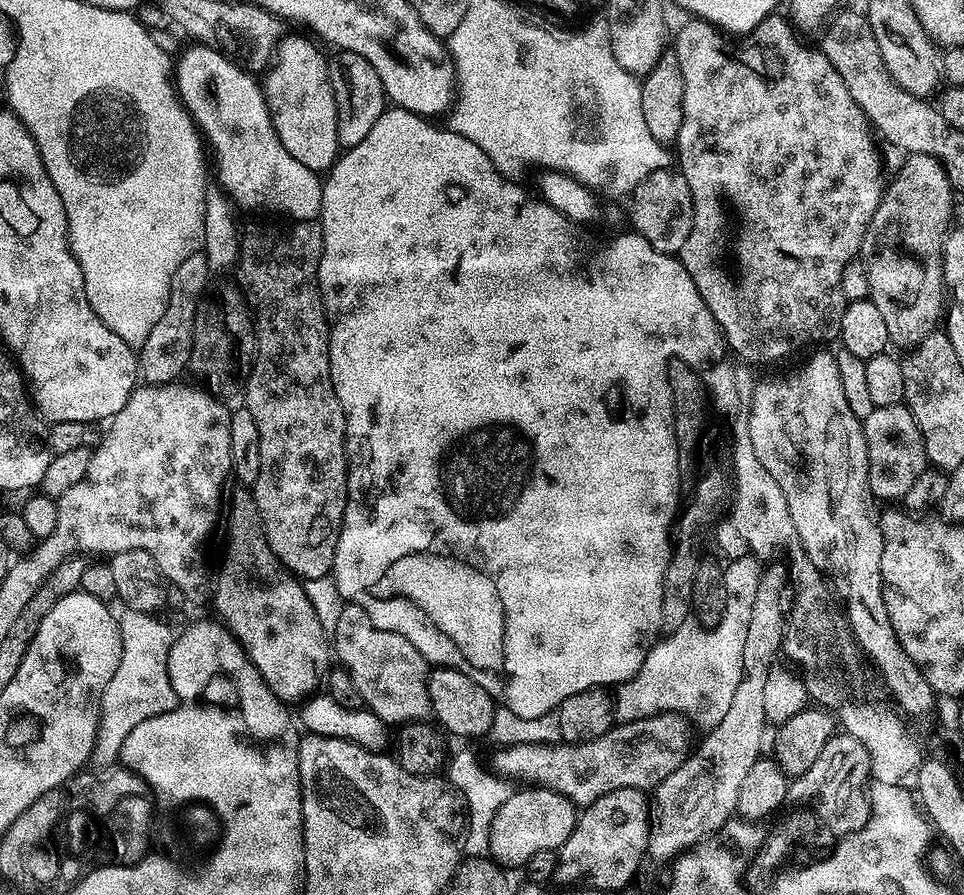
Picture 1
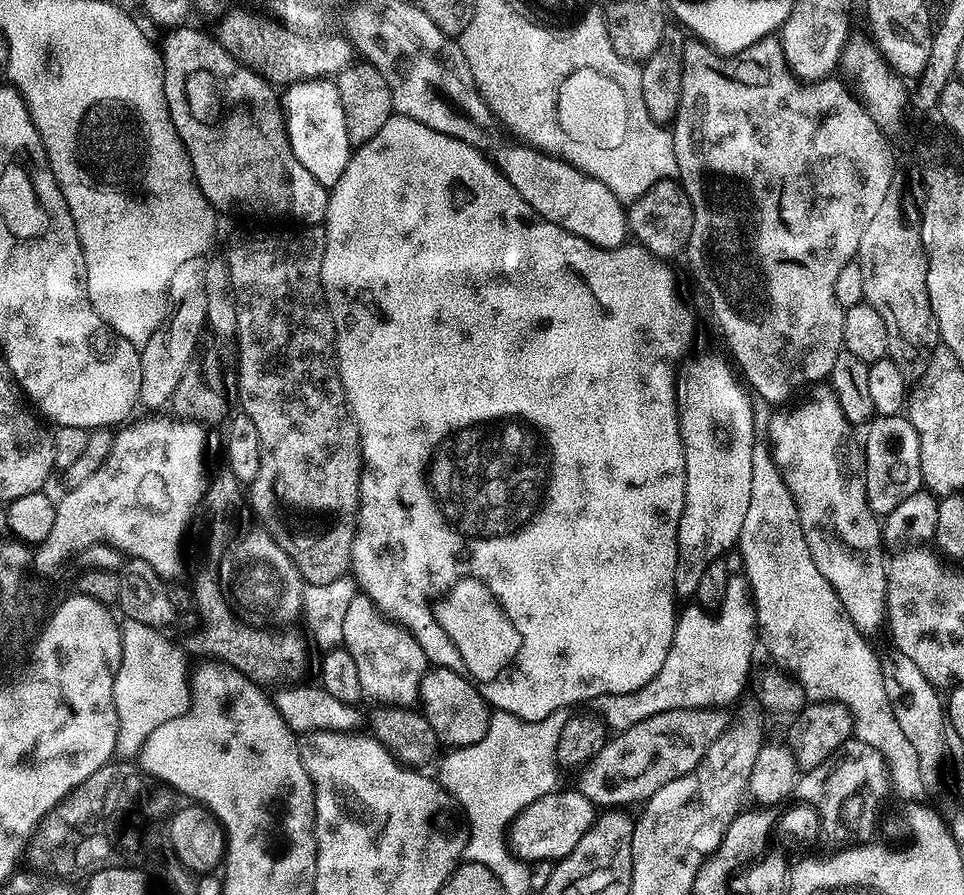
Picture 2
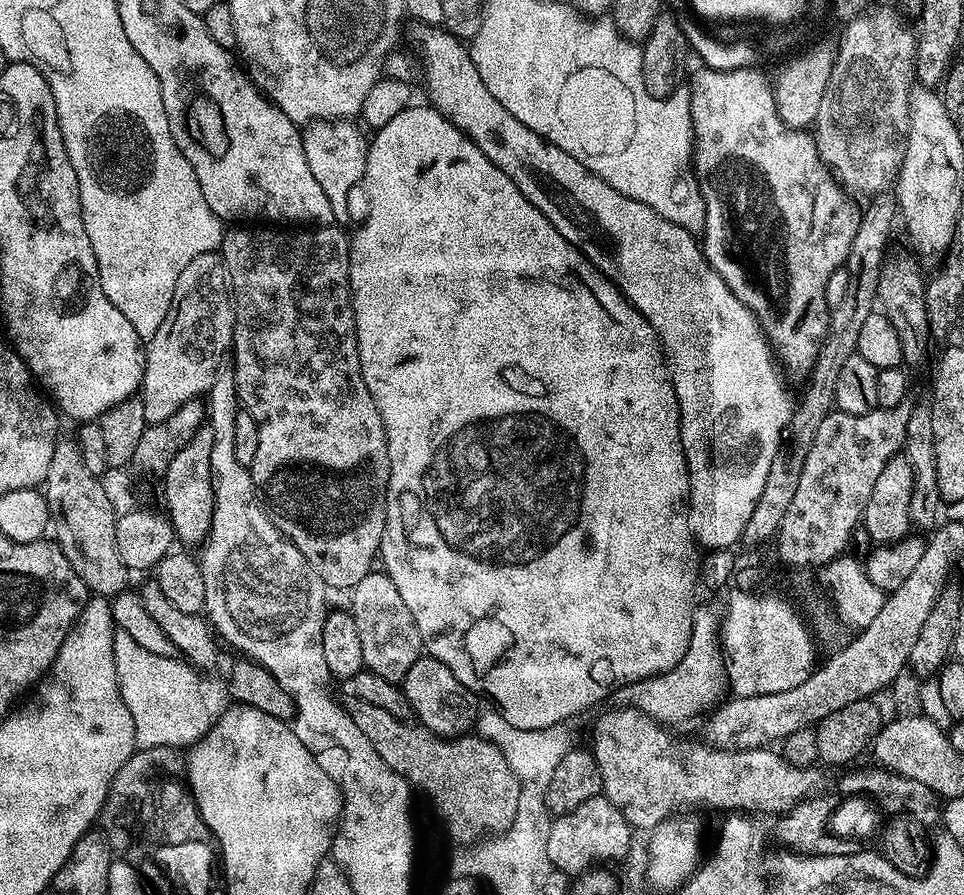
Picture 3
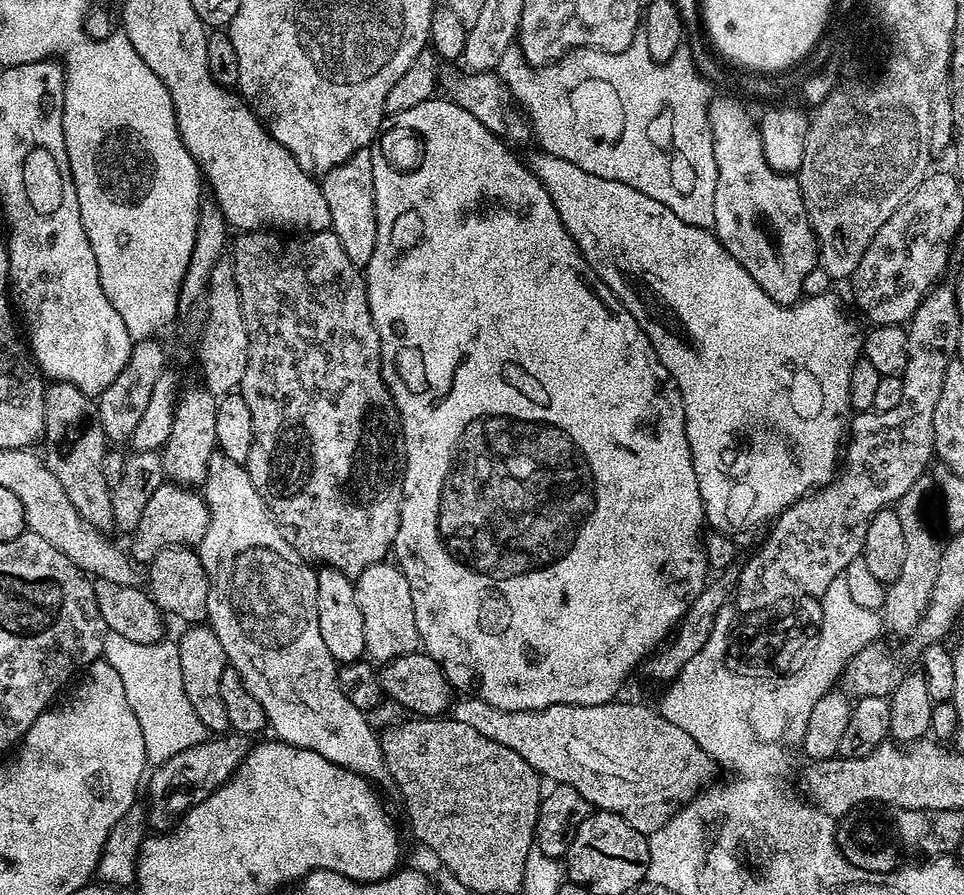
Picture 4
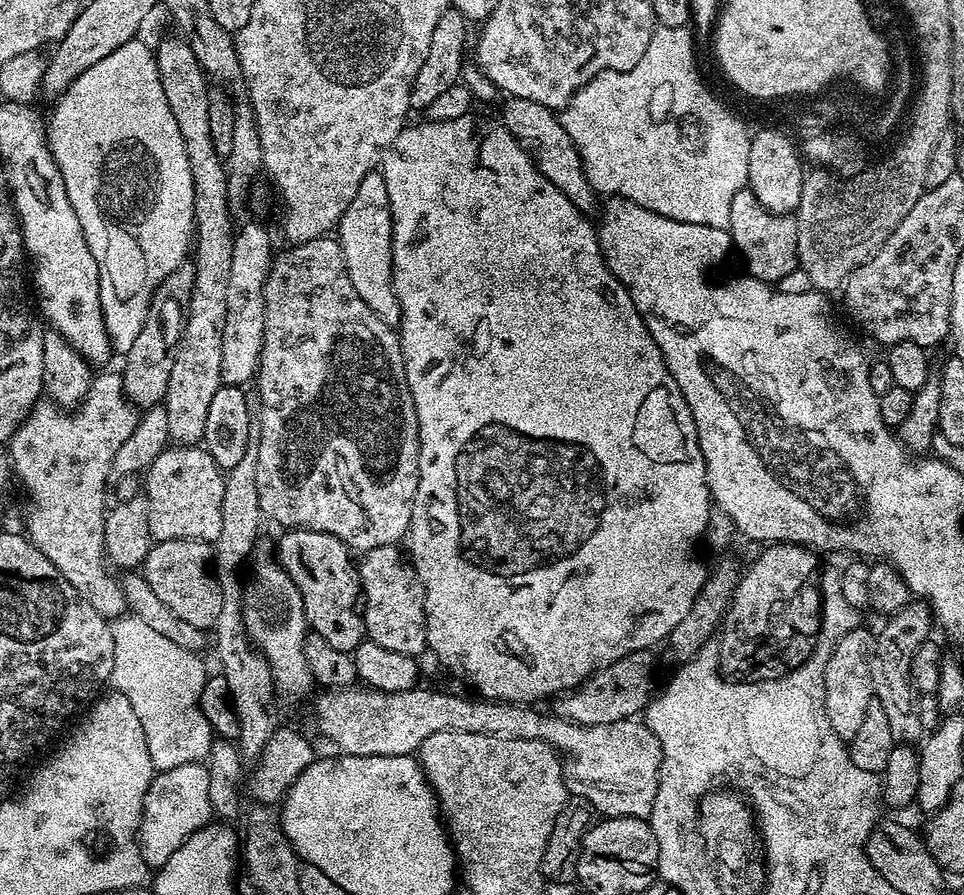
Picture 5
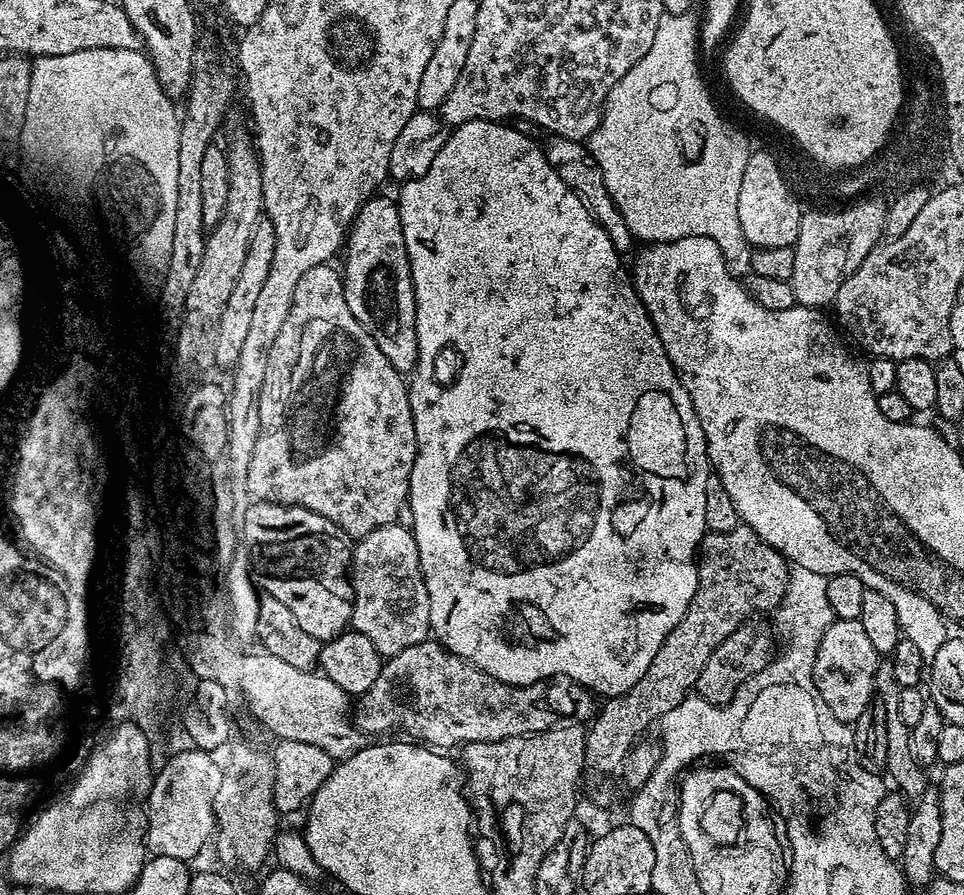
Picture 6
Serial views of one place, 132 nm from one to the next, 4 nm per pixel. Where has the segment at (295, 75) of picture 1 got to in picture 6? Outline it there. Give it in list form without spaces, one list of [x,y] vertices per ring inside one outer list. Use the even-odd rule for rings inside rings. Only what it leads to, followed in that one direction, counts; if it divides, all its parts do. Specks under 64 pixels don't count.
[[[373,195],[364,201],[346,237],[348,257],[342,263],[346,302],[358,322],[376,337],[378,350],[402,374],[416,367],[418,330],[416,329],[416,295],[406,254],[406,238],[400,217],[400,205],[388,196]]]

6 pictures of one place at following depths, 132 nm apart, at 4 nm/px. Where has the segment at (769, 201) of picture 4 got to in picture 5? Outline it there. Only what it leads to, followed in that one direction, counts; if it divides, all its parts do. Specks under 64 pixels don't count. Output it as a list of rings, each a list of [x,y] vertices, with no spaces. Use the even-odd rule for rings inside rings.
[[[750,190],[734,194],[734,202],[730,202],[730,222],[727,226],[732,236],[735,255],[744,259],[747,275],[775,285],[790,270],[798,267],[796,243],[798,242],[798,226],[792,214],[767,212],[758,202],[758,198]]]

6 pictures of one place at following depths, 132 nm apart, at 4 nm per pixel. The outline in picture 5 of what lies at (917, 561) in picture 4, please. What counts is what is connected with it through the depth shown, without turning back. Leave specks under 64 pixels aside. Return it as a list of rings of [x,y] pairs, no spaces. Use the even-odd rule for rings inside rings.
[[[912,602],[907,608],[887,617],[883,622],[884,629],[875,633],[876,645],[870,662],[874,699],[882,702],[882,710],[886,710],[886,719],[890,721],[893,741],[912,746],[925,735],[926,731],[919,721],[918,693],[912,684],[910,662],[914,658],[914,650],[929,643],[928,631],[934,628],[934,617],[923,603]]]

